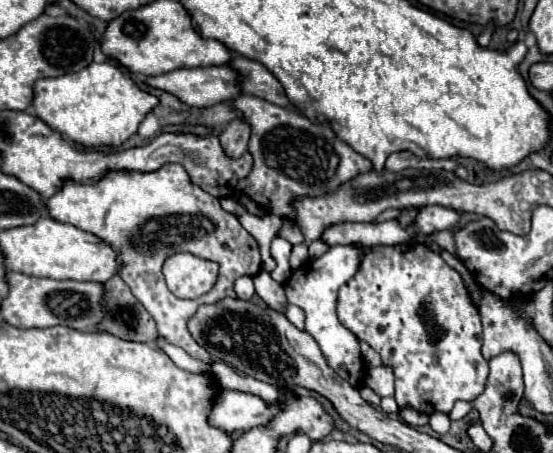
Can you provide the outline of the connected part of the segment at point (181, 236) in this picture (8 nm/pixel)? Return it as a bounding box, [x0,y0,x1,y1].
[46,164,262,362]

